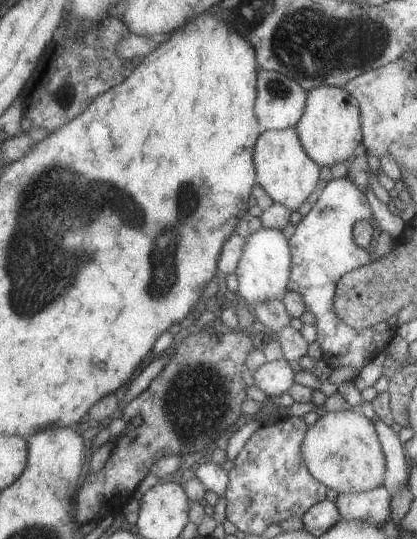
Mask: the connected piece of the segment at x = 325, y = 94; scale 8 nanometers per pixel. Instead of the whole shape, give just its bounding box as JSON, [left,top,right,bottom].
[296,86,362,167]

